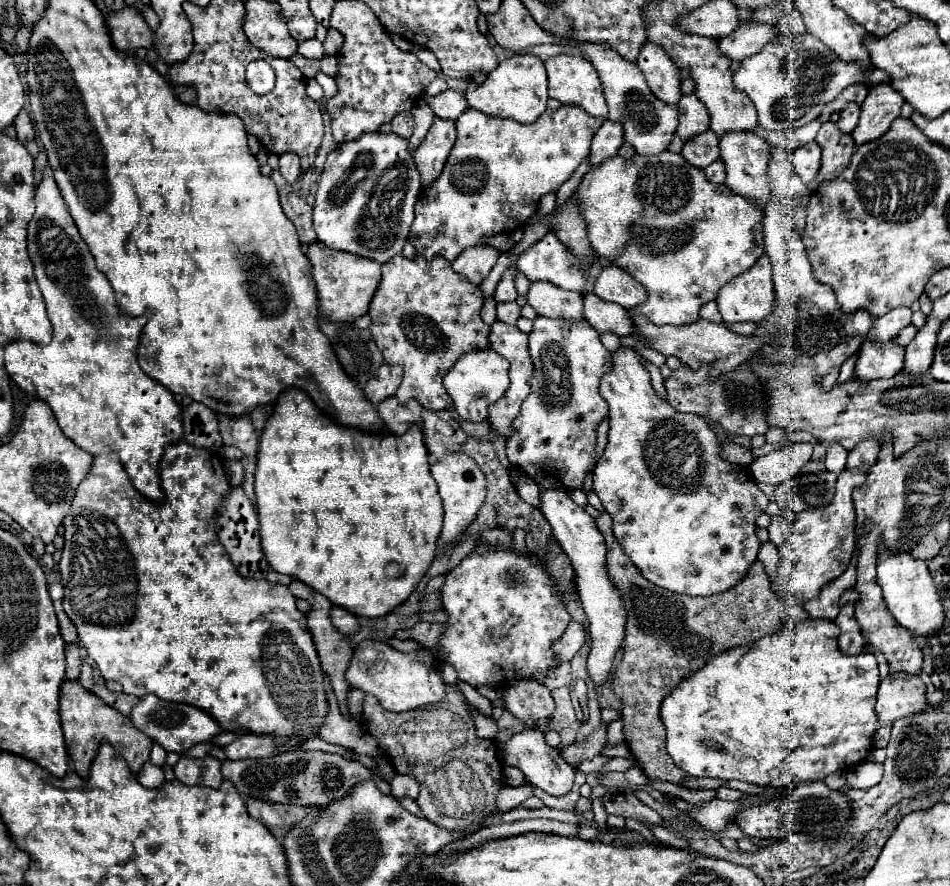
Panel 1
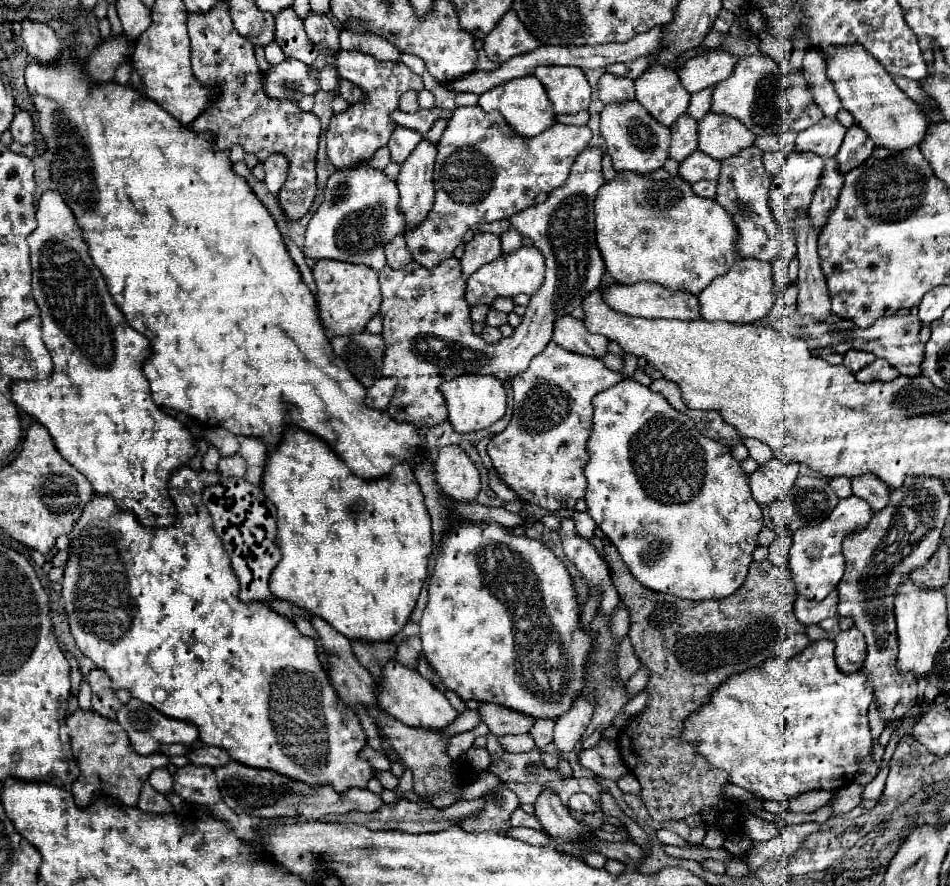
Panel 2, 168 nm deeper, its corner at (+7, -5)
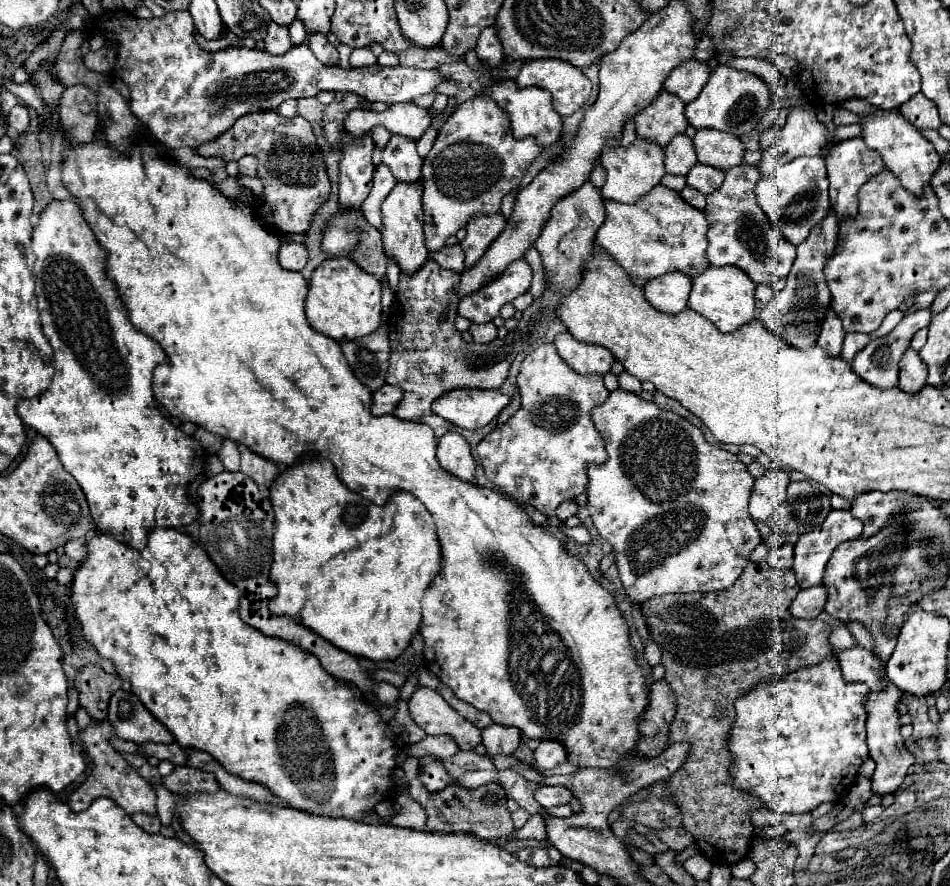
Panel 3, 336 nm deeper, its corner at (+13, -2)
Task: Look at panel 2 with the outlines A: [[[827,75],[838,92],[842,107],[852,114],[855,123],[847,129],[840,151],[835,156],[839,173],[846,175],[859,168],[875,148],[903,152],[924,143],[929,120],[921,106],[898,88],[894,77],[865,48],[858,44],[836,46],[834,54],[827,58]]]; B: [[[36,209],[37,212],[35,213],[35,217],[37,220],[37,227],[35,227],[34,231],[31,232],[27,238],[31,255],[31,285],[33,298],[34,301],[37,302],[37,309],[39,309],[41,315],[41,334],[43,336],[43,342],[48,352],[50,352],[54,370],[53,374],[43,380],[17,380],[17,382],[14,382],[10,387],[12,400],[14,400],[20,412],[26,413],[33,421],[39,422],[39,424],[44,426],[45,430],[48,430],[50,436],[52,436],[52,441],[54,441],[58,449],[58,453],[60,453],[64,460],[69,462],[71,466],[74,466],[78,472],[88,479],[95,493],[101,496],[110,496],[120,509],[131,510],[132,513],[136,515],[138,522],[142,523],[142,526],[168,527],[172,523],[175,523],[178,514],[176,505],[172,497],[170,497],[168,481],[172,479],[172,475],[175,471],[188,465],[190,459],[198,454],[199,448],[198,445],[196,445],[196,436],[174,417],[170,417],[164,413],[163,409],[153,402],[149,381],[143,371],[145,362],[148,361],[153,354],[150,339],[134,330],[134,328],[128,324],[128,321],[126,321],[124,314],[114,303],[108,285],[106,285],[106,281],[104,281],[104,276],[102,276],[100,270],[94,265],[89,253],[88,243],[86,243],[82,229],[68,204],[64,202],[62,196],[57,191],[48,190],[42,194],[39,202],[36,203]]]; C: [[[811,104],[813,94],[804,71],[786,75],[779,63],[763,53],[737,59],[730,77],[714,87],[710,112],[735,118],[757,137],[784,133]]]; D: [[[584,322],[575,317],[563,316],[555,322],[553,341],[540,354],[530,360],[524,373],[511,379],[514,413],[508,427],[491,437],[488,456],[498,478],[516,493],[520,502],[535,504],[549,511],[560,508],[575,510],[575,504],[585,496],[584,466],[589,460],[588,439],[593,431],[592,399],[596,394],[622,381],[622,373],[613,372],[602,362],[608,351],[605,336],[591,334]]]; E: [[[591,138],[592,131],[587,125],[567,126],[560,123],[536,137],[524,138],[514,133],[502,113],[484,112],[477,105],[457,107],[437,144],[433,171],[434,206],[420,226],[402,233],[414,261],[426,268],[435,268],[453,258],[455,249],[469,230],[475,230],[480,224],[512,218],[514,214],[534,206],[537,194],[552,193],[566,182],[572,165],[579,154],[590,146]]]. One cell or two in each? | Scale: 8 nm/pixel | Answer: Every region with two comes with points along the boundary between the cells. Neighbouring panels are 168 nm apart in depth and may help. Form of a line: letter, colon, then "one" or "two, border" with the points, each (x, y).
A: two, border (855, 125), (861, 128), (875, 147)
B: one
C: one
D: two, border (552, 341), (555, 341), (564, 349), (584, 356), (601, 359)
E: one

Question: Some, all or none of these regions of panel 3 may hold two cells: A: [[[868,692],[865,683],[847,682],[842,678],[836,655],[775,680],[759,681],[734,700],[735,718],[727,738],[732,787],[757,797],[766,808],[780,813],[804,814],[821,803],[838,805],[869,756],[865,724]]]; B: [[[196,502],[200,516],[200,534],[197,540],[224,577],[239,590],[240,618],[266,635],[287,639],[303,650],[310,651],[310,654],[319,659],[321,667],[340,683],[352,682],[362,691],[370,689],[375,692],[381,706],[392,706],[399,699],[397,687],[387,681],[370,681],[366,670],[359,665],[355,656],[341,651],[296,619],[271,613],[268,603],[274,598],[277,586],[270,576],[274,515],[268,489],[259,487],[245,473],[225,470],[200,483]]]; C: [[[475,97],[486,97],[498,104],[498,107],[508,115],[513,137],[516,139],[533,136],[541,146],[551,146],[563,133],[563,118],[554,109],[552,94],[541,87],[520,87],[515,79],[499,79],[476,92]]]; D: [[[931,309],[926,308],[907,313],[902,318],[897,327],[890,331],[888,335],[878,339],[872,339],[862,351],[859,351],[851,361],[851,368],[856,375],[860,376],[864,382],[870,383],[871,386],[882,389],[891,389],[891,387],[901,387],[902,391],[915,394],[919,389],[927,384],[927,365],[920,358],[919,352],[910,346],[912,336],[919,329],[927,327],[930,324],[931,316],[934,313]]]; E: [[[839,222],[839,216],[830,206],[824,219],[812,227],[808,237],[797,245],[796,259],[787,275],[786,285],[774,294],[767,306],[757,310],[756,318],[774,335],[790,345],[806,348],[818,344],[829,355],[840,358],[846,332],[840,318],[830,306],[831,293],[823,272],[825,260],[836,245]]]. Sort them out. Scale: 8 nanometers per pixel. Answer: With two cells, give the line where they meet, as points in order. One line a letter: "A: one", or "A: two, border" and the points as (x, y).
A: one
B: one
C: one
D: two, border (909, 346), (903, 351), (897, 362), (897, 385)
E: two, border (829, 305), (823, 311), (820, 318), (816, 332), (816, 343)

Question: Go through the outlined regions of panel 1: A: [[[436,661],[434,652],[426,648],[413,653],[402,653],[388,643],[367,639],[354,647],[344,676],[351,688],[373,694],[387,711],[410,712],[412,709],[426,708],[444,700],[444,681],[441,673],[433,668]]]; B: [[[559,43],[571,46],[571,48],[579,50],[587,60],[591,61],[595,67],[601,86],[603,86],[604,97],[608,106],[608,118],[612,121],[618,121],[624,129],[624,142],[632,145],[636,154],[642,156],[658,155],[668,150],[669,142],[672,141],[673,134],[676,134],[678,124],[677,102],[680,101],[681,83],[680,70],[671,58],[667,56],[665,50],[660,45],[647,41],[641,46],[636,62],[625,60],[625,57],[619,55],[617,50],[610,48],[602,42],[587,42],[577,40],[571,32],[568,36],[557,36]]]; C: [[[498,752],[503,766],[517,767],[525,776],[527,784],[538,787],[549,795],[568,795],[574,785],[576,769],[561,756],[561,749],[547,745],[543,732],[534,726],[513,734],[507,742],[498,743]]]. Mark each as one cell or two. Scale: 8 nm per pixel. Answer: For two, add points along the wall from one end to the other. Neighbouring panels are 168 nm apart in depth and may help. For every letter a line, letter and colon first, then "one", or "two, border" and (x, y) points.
A: one
B: two, border (636, 62), (636, 66), (643, 75), (648, 88), (666, 103), (675, 104)
C: one

